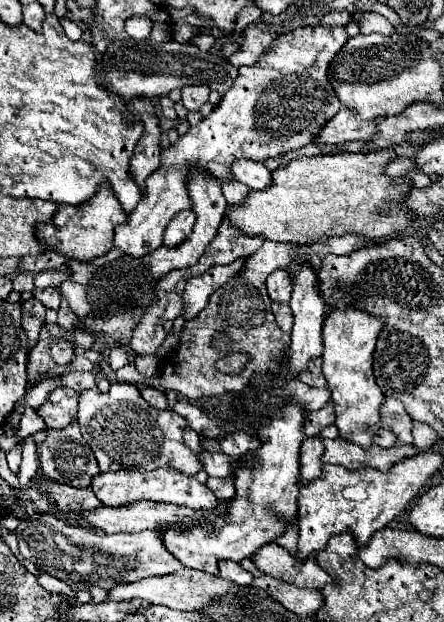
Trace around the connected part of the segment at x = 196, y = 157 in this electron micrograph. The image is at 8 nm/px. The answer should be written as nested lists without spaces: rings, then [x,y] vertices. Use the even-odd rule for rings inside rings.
[[[306,25],[278,35],[254,65],[238,67],[238,77],[218,107],[162,151],[162,165],[146,181],[144,199],[130,213],[130,221],[116,227],[114,247],[126,255],[144,257],[162,245],[162,233],[170,219],[192,205],[186,195],[186,179],[194,165],[220,181],[230,181],[230,163],[236,160],[264,161],[308,145],[318,135],[318,127],[342,107],[330,91],[328,65],[346,41],[346,27]]]

